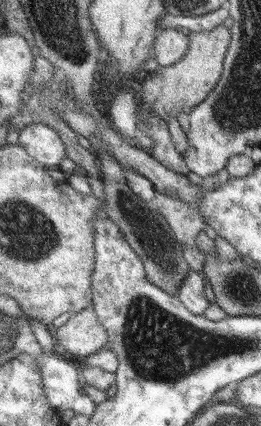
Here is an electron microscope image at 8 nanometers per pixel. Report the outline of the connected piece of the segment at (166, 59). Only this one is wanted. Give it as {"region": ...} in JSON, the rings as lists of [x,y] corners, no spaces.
{"region":[[[168,27],[157,36],[151,57],[161,66],[170,67],[179,62],[189,49],[189,36],[184,35],[180,28]]]}

